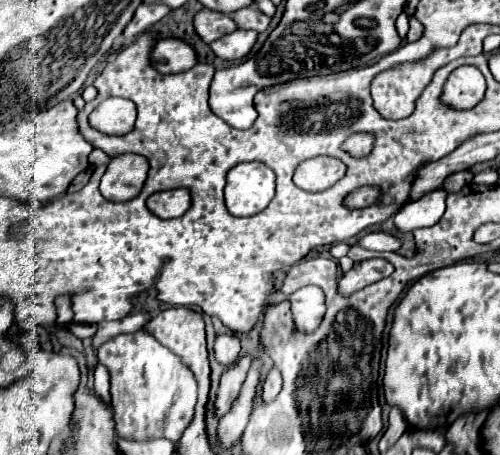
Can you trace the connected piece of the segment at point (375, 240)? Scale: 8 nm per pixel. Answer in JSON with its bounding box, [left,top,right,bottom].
[358,233,401,252]

